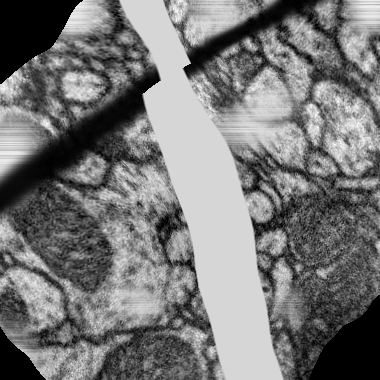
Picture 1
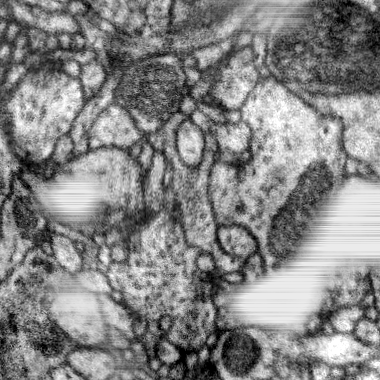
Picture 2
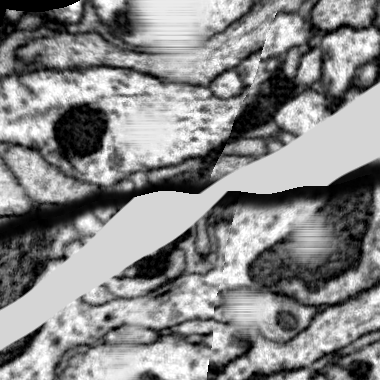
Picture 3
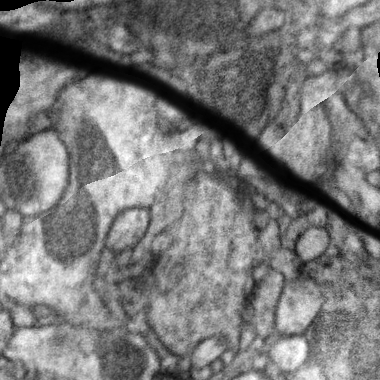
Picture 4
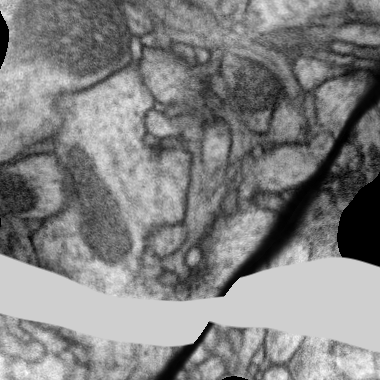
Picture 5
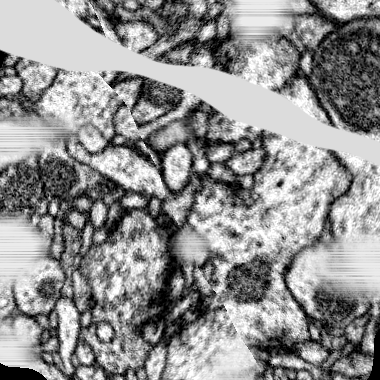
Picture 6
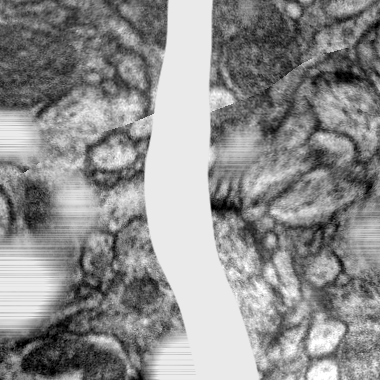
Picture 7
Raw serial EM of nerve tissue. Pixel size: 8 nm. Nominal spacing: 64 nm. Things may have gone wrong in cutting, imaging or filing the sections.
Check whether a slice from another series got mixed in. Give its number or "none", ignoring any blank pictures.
3

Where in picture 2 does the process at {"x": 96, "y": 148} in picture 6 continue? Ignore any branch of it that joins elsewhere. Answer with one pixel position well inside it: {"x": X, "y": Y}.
{"x": 64, "y": 153}

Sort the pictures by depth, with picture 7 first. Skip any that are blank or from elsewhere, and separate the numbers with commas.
7, 1, 4, 2, 5, 6

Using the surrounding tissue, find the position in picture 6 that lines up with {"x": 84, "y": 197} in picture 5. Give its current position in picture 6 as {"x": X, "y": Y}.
{"x": 278, "y": 265}

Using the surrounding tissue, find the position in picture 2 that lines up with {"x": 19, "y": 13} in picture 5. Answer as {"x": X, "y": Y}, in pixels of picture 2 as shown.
{"x": 379, "y": 43}

